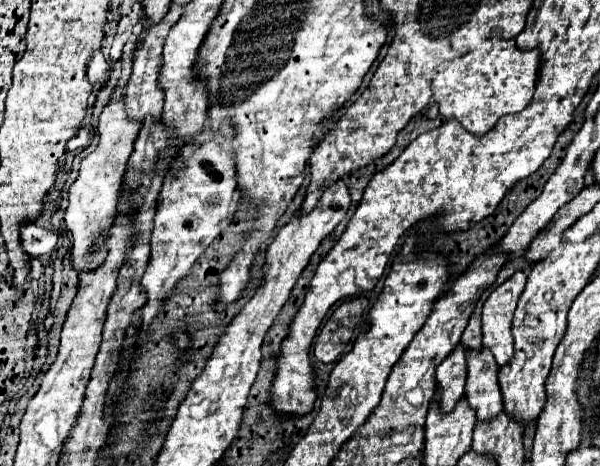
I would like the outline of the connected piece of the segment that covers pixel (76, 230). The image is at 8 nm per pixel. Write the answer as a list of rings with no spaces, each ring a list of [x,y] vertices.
[[[125,93],[111,97],[99,117],[101,141],[97,149],[81,161],[81,171],[69,189],[69,207],[65,209],[65,225],[73,235],[71,263],[77,273],[81,273],[81,269],[93,269],[93,265],[101,265],[101,257],[105,257],[105,249],[93,249],[93,237],[97,237],[101,229],[109,229],[109,221],[117,217],[117,197],[141,125],[141,121],[137,123],[125,117]]]

